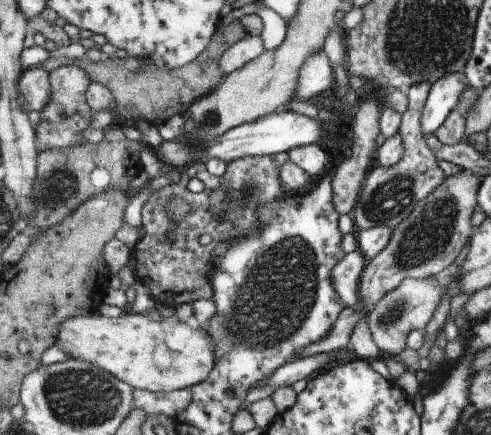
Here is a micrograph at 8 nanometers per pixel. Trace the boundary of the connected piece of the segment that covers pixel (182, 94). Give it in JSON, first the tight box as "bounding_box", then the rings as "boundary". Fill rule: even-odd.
{"bounding_box":[64,16,247,126],"boundary":[[[231,16],[220,25],[204,53],[194,62],[190,62],[178,70],[162,70],[153,67],[149,60],[132,57],[121,60],[104,58],[94,62],[90,60],[90,57],[84,55],[81,58],[66,59],[64,63],[80,66],[87,71],[93,82],[104,84],[112,90],[117,101],[115,113],[119,124],[135,123],[140,119],[158,126],[166,123],[172,115],[184,115],[186,111],[189,111],[193,102],[207,96],[220,85],[223,75],[221,59],[224,53],[247,36],[242,23],[235,16]]]}

